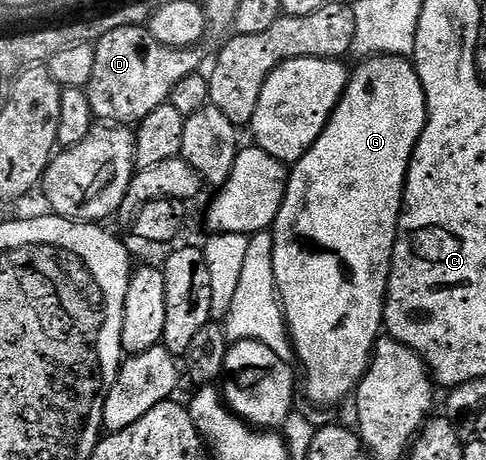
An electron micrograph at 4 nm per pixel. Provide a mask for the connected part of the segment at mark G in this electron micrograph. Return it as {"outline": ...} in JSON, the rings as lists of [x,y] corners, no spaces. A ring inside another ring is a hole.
{"outline":[[[378,54],[375,58],[366,58],[359,63],[357,70],[351,71],[348,86],[336,105],[336,111],[326,124],[326,128],[318,136],[316,143],[308,149],[291,167],[288,176],[288,187],[282,200],[282,208],[278,208],[276,222],[270,228],[274,240],[274,280],[276,293],[280,299],[280,307],[284,310],[284,321],[288,323],[288,336],[292,340],[295,361],[300,361],[304,369],[302,374],[302,390],[308,393],[312,402],[320,406],[332,406],[344,397],[351,395],[368,371],[372,356],[372,348],[376,339],[381,337],[384,325],[384,299],[388,293],[388,273],[392,267],[392,249],[396,239],[396,225],[404,205],[404,181],[408,178],[408,165],[412,159],[414,148],[424,131],[428,119],[428,105],[420,77],[416,75],[416,67],[408,58],[399,58],[389,54]]]}

